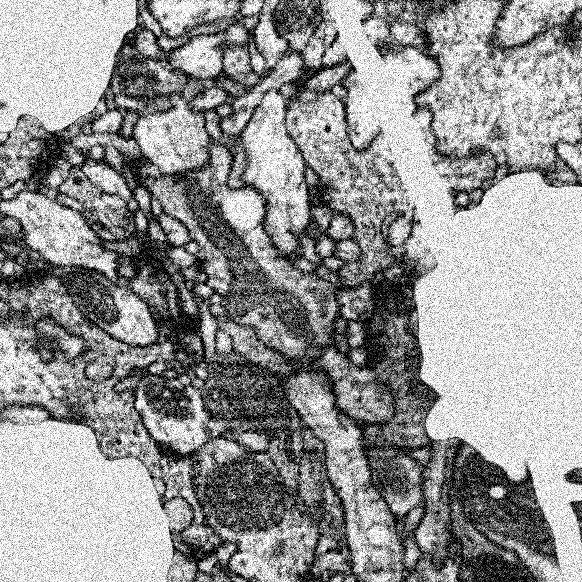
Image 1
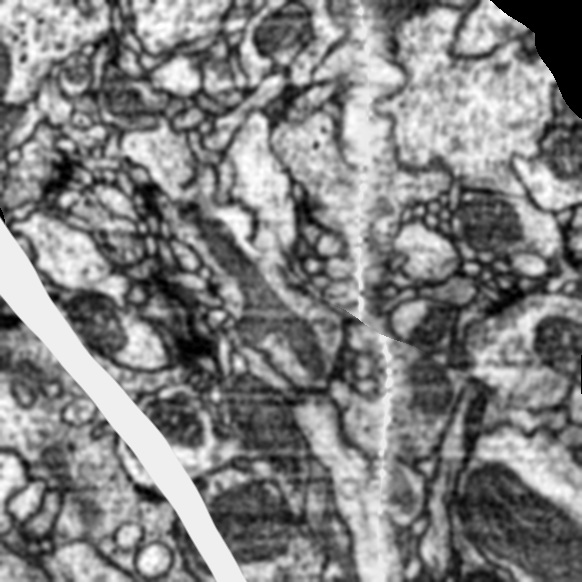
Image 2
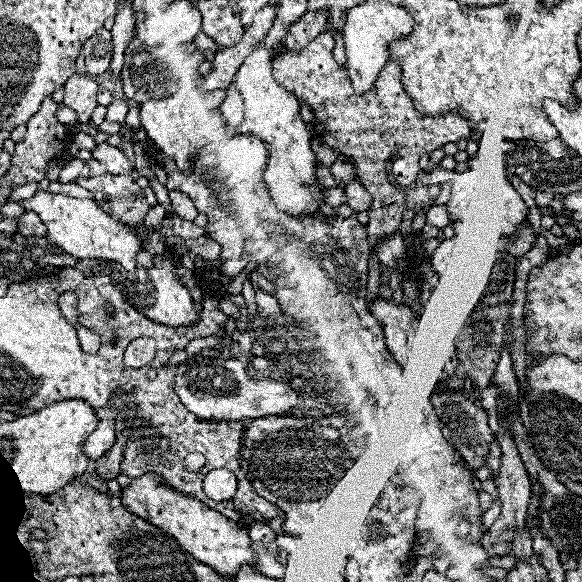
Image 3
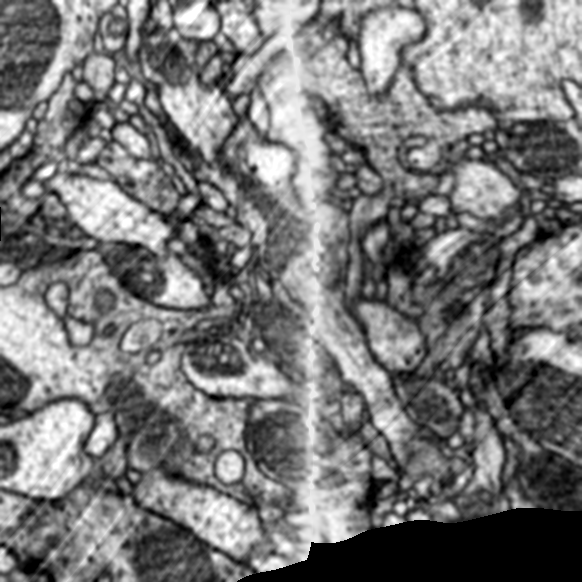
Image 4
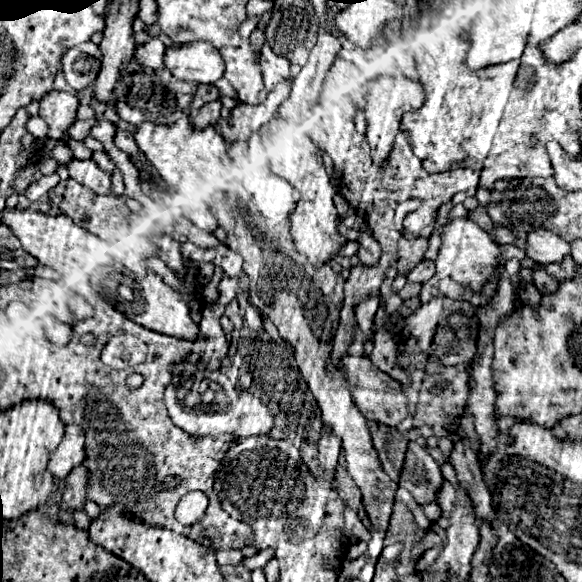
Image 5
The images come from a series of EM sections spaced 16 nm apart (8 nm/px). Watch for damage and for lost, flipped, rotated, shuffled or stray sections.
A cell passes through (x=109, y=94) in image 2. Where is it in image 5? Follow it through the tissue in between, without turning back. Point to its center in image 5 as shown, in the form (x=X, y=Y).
(x=147, y=97)

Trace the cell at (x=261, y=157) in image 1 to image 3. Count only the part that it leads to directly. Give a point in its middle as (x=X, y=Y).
(x=272, y=114)

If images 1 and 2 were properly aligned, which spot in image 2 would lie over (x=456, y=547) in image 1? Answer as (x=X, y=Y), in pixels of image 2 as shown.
(x=455, y=562)

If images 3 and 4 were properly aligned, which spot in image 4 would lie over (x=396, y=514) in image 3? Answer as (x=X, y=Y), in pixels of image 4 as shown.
(x=350, y=465)

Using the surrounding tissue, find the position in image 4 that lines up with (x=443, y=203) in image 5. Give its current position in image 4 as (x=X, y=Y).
(x=456, y=144)

